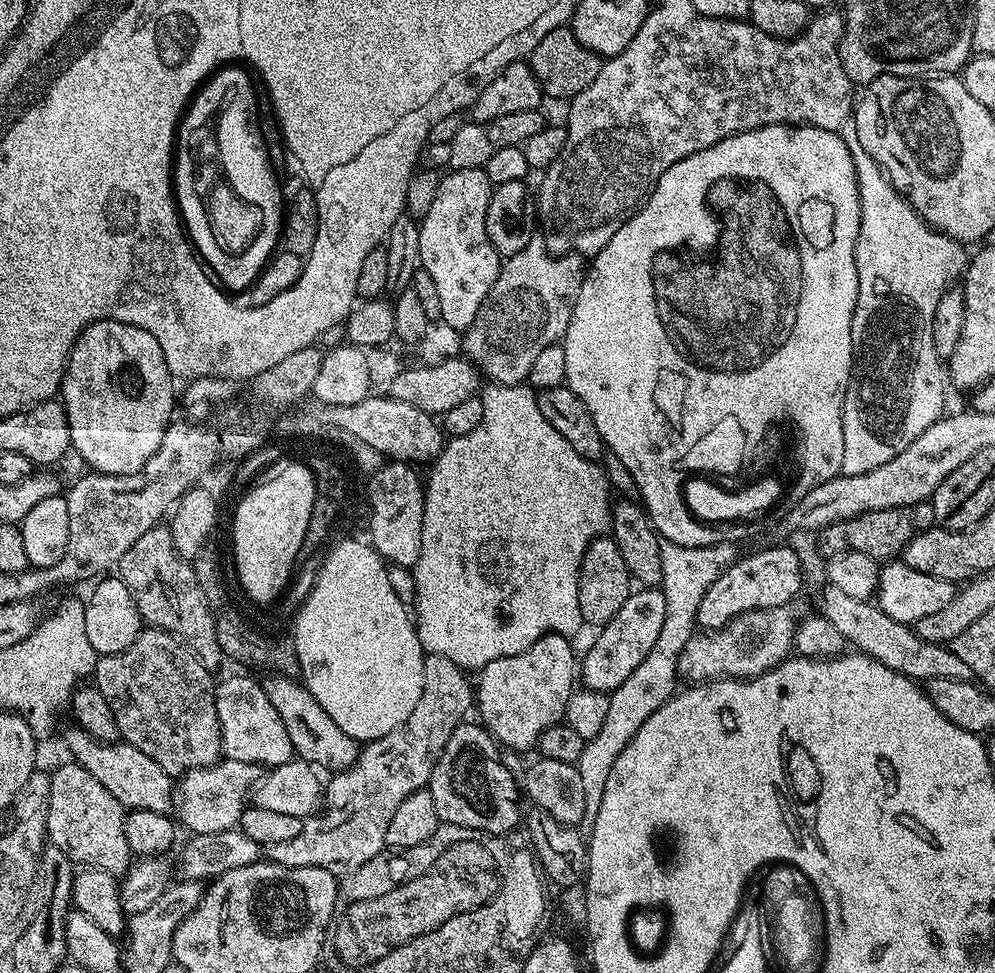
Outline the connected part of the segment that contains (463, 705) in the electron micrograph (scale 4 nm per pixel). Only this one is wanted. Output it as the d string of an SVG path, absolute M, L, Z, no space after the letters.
M427 653L424 658L424 677L422 678L422 698L418 698L418 706L410 713L410 718L402 722L402 726L394 726L390 734L377 740L369 740L361 747L360 757L352 767L344 772L335 773L332 781L326 784L326 803L322 811L304 820L302 830L298 830L298 838L290 838L290 842L269 844L266 856L271 863L281 864L287 868L321 868L332 876L343 878L358 870L358 866L366 866L370 858L385 851L386 830L390 827L390 818L394 818L394 810L399 804L406 802L410 794L427 789L428 780L436 765L436 759L442 754L450 734L460 724L465 723L468 711L474 708L474 684L468 681L465 669L460 668L450 658L442 658L442 654Z

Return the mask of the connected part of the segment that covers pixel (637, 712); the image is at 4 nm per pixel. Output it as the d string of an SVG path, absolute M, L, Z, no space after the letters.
M661 540L662 570L665 577L684 576L684 608L669 606L666 610L666 622L662 622L662 634L658 634L654 650L650 650L650 654L646 654L644 661L634 669L634 674L630 674L630 678L626 678L626 682L616 688L614 703L612 709L606 713L602 730L598 730L598 734L594 734L594 738L585 743L582 758L575 764L578 774L582 774L582 790L586 790L586 810L579 823L581 829L591 829L598 814L598 806L602 806L602 790L606 790L606 782L618 754L626 750L630 738L638 734L642 722L646 722L646 718L650 718L650 714L654 714L654 710L661 708L677 691L678 658L684 649L685 634L691 633L697 627L698 605L701 604L706 590L710 590L710 586L723 574L725 568L729 568L738 559L736 547L732 542L717 542L710 546L687 548L669 540Z

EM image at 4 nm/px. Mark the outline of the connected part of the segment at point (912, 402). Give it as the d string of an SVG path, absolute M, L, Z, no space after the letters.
M845 127L842 135L854 162L860 199L860 233L856 239L858 302L852 319L852 377L848 379L842 418L842 473L853 476L866 474L866 470L874 470L874 466L882 466L882 462L890 462L890 458L902 454L926 426L934 426L934 422L945 415L946 376L941 360L934 354L930 329L938 298L963 277L970 256L965 245L930 227L900 192L894 190L878 162L862 150L855 127Z

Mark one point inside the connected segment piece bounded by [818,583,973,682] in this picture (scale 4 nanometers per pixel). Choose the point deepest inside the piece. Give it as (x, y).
(865, 628)

